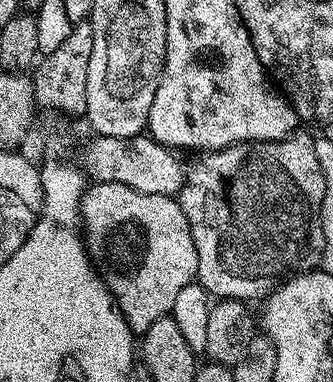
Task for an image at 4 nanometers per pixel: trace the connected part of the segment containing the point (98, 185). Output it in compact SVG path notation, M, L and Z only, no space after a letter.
M97 181L85 188L80 200L80 220L82 222L84 248L88 251L88 258L92 261L92 268L95 269L96 276L104 281L104 285L110 291L116 306L122 311L122 315L126 319L126 323L131 327L133 334L143 335L151 325L158 323L158 319L171 314L174 307L174 298L182 292L182 287L186 287L191 281L196 280L198 251L194 247L194 235L190 235L190 223L186 223L186 215L182 211L179 200L176 197L167 197L166 195L142 195L142 191L134 191L134 187L126 187L122 183Z

